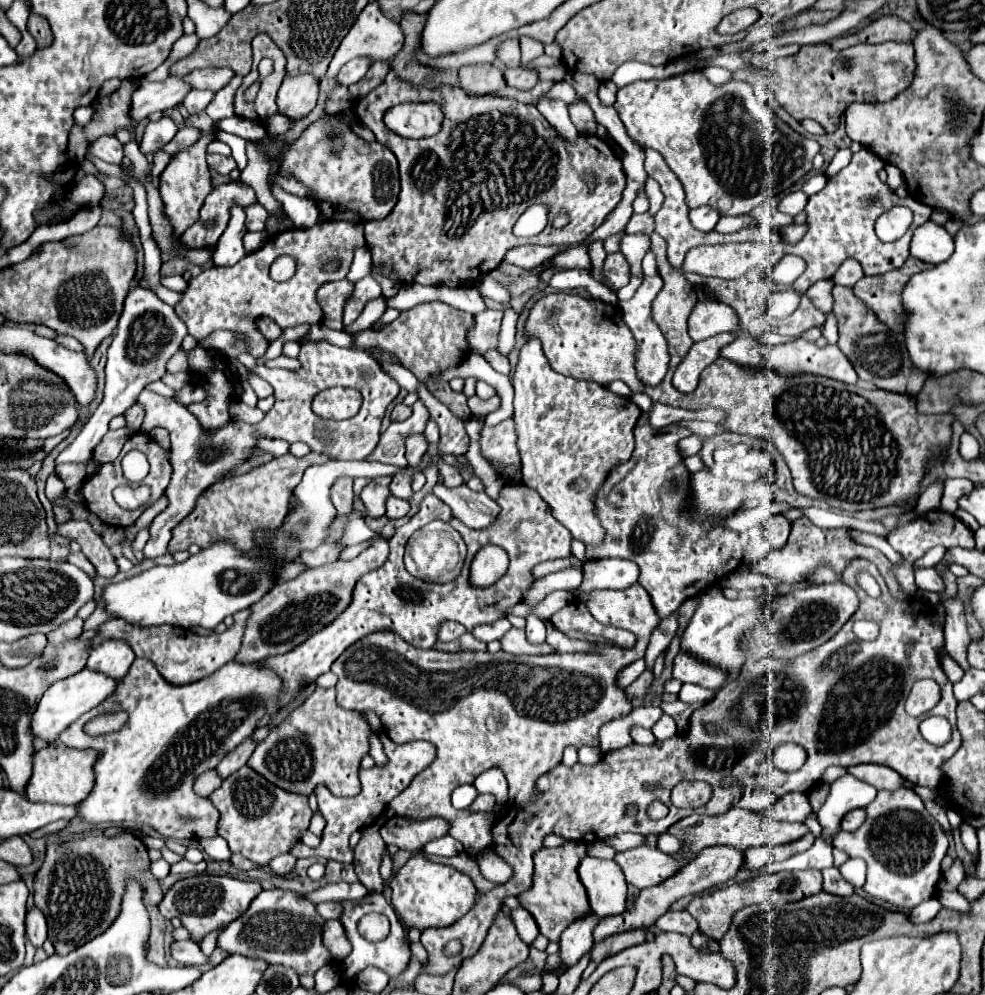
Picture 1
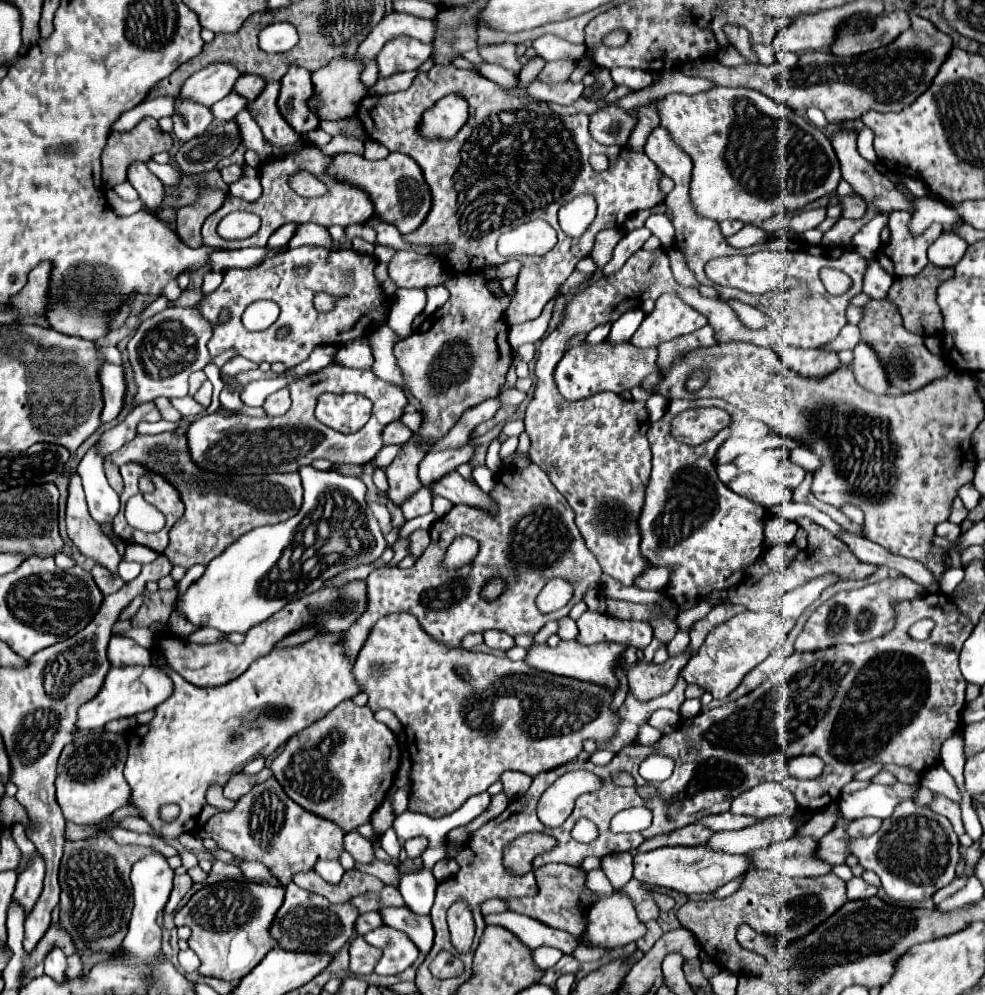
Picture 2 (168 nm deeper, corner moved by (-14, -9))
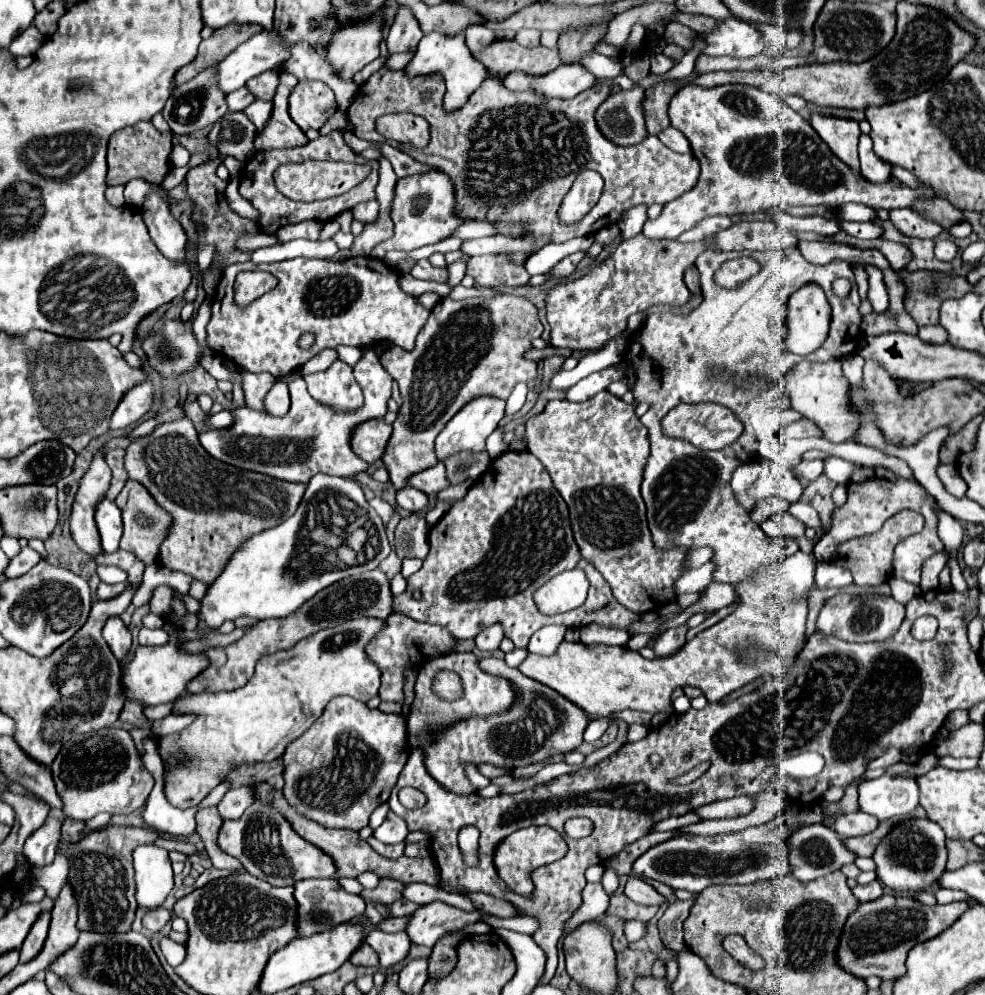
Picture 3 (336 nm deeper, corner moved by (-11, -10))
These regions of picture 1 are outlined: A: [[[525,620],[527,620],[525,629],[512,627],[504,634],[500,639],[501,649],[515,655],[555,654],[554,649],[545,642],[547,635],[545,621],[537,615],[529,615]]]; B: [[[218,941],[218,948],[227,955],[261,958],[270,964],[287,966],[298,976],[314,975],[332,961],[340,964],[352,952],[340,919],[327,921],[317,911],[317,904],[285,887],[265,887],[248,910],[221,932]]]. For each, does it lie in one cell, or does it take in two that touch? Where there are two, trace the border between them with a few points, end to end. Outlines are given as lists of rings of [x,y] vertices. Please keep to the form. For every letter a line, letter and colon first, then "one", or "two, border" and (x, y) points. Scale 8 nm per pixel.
A: two, border (525, 629), (525, 636), (529, 641), (532, 643), (544, 642)
B: two, border (326, 920), (322, 928), (322, 942), (333, 960)

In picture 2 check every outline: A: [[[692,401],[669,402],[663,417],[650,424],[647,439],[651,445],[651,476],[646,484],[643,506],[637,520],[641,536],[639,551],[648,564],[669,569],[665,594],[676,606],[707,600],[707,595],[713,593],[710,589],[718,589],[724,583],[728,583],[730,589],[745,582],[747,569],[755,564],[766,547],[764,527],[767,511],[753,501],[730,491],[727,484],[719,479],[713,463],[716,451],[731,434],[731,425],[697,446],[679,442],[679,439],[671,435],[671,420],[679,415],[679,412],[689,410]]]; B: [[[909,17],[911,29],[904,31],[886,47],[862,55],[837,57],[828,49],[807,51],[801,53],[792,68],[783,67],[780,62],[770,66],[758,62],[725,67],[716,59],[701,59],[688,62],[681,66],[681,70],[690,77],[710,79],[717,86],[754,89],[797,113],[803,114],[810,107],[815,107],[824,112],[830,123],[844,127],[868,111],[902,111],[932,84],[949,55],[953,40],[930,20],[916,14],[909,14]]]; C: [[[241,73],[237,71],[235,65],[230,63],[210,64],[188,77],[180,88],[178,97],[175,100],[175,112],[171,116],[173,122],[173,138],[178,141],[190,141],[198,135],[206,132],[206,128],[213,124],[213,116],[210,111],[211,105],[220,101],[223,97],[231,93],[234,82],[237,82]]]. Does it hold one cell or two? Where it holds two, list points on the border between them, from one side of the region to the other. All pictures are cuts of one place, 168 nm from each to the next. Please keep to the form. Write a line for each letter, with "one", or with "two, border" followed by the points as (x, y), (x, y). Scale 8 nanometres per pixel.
A: one
B: one
C: two, border (176, 99), (191, 100), (204, 104), (209, 108)

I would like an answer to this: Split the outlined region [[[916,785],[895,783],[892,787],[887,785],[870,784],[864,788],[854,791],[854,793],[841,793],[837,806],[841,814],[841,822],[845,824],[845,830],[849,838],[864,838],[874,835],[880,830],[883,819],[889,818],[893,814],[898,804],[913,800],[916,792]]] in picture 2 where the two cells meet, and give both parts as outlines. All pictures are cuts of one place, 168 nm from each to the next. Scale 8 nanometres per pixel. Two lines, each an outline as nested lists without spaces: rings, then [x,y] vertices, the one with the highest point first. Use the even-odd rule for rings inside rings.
[[[870,782],[854,793],[842,792],[837,802],[840,821],[847,824],[868,816],[882,820],[889,818],[898,804],[913,800],[916,788],[916,785],[902,782],[895,783],[892,787]]]
[[[862,817],[845,824],[845,830],[849,838],[864,838],[874,835],[880,830],[883,820],[874,817]]]

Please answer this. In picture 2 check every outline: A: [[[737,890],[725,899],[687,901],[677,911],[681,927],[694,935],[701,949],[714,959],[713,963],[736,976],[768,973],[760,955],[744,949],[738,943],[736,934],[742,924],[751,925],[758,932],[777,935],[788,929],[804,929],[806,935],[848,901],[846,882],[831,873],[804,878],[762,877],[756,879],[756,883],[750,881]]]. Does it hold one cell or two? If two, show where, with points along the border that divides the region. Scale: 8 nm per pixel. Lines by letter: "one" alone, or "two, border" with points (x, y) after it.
A: one

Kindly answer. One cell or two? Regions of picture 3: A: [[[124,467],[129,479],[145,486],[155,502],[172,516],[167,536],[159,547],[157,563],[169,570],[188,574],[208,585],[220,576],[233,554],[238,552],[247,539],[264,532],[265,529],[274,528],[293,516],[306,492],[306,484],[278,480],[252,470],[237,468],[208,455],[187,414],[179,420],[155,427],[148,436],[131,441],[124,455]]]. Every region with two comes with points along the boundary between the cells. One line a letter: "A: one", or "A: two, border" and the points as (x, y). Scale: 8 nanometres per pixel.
A: one

